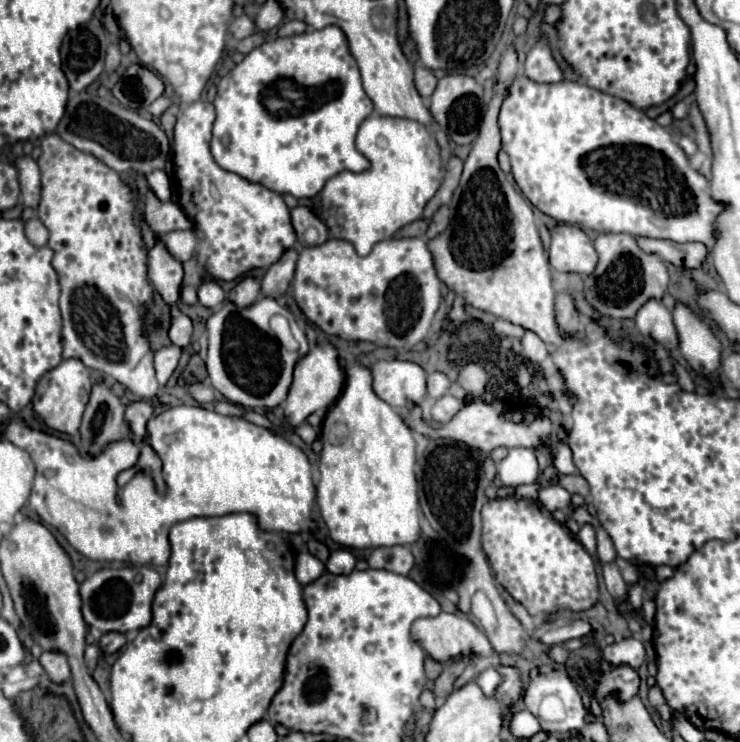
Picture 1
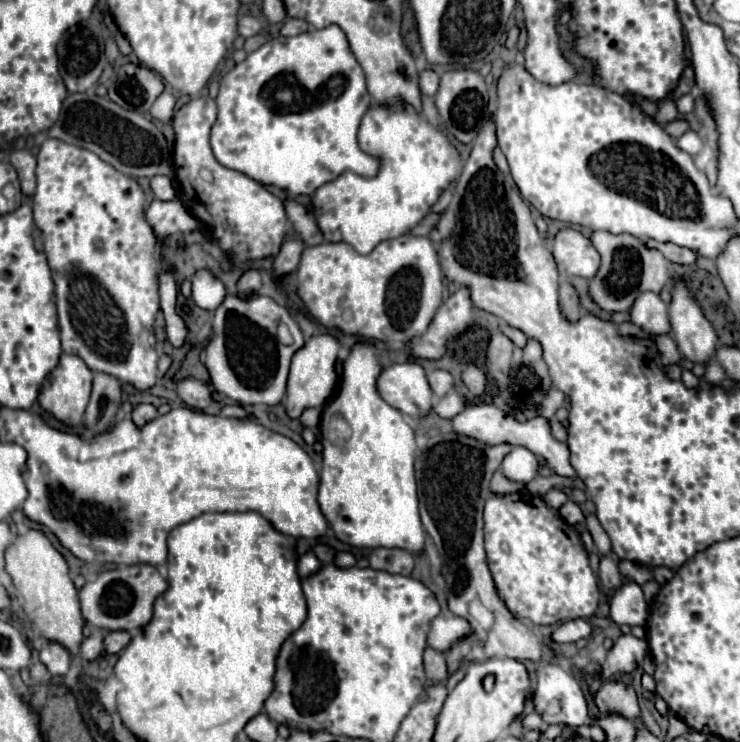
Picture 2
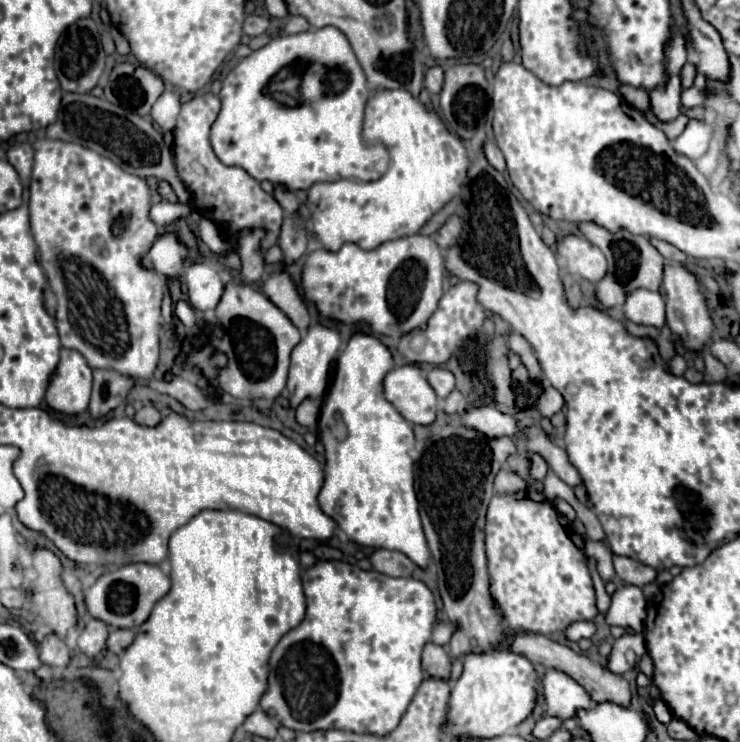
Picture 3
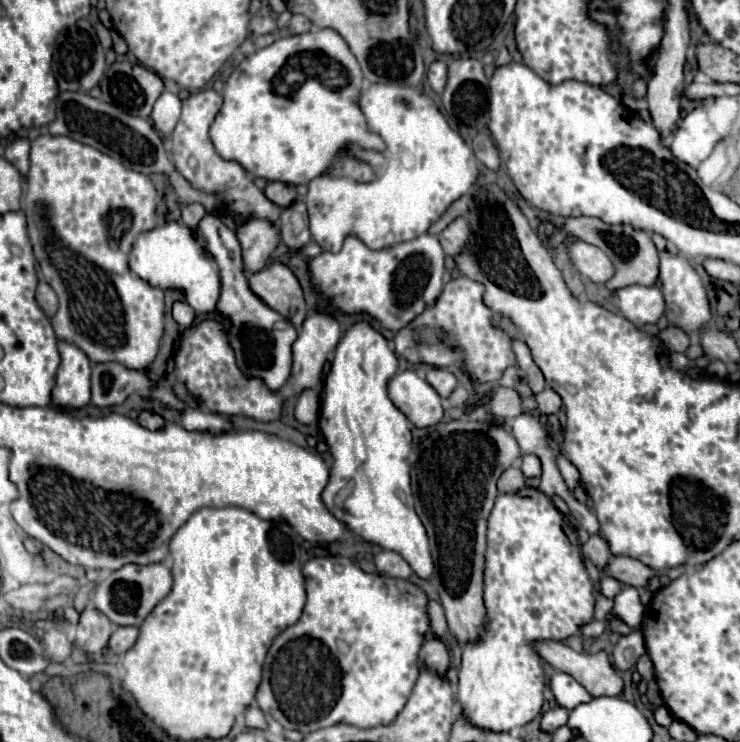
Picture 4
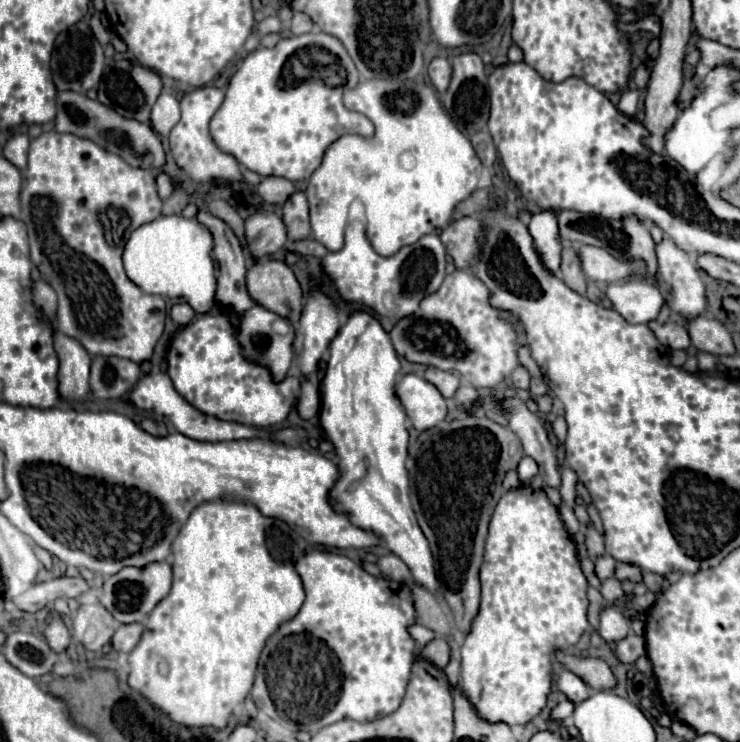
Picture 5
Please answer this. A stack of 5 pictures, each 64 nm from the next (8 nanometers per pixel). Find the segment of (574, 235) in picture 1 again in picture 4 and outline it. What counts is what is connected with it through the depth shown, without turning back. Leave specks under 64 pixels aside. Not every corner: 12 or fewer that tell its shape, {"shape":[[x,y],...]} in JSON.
{"shape":[[592,244],[570,246],[574,268],[592,282],[612,278],[612,260]]}

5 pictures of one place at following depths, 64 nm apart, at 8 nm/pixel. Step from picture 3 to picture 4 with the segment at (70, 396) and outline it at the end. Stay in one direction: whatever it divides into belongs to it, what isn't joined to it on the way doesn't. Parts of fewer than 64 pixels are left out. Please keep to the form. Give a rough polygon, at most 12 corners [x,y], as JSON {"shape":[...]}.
{"shape":[[58,340],[60,368],[52,402],[82,408],[90,402],[90,360]]}

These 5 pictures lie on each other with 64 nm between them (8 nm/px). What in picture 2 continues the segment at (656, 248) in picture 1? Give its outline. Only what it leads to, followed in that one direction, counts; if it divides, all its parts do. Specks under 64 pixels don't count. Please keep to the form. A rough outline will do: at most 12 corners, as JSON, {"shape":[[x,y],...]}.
{"shape":[[656,240],[646,242],[658,248],[670,262],[694,264],[692,250],[678,248],[676,244],[660,244]]}

